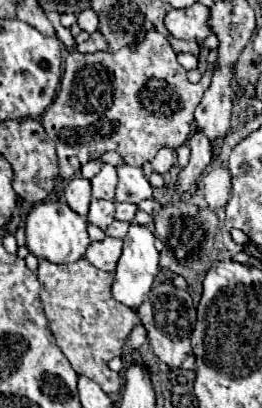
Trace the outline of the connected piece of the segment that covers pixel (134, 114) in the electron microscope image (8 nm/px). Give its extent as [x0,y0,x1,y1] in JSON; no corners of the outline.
[41,31,205,181]

